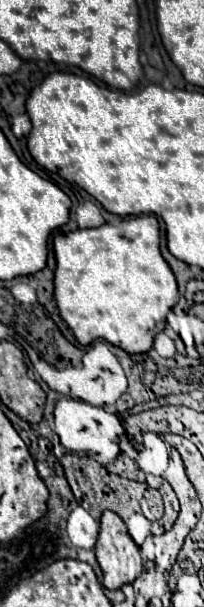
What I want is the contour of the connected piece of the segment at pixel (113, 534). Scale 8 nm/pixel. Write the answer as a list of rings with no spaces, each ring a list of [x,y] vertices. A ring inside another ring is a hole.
[[[105,511],[101,515],[95,555],[103,571],[103,585],[107,589],[119,589],[125,583],[133,583],[141,575],[143,563],[139,547],[129,537],[121,517],[113,511]]]

